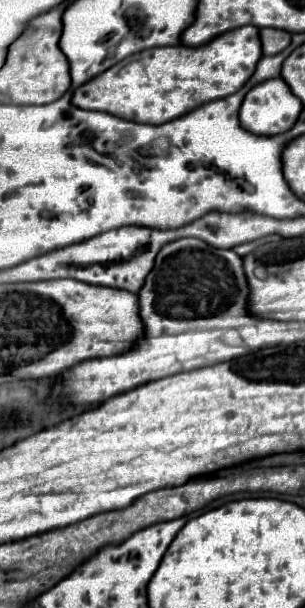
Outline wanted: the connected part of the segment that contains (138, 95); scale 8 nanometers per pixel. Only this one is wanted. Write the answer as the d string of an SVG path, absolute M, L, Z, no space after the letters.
M244 25L200 47L176 45L140 51L78 87L72 95L72 105L88 111L104 111L134 123L162 125L204 103L236 93L252 77L262 57L258 33L258 27Z

